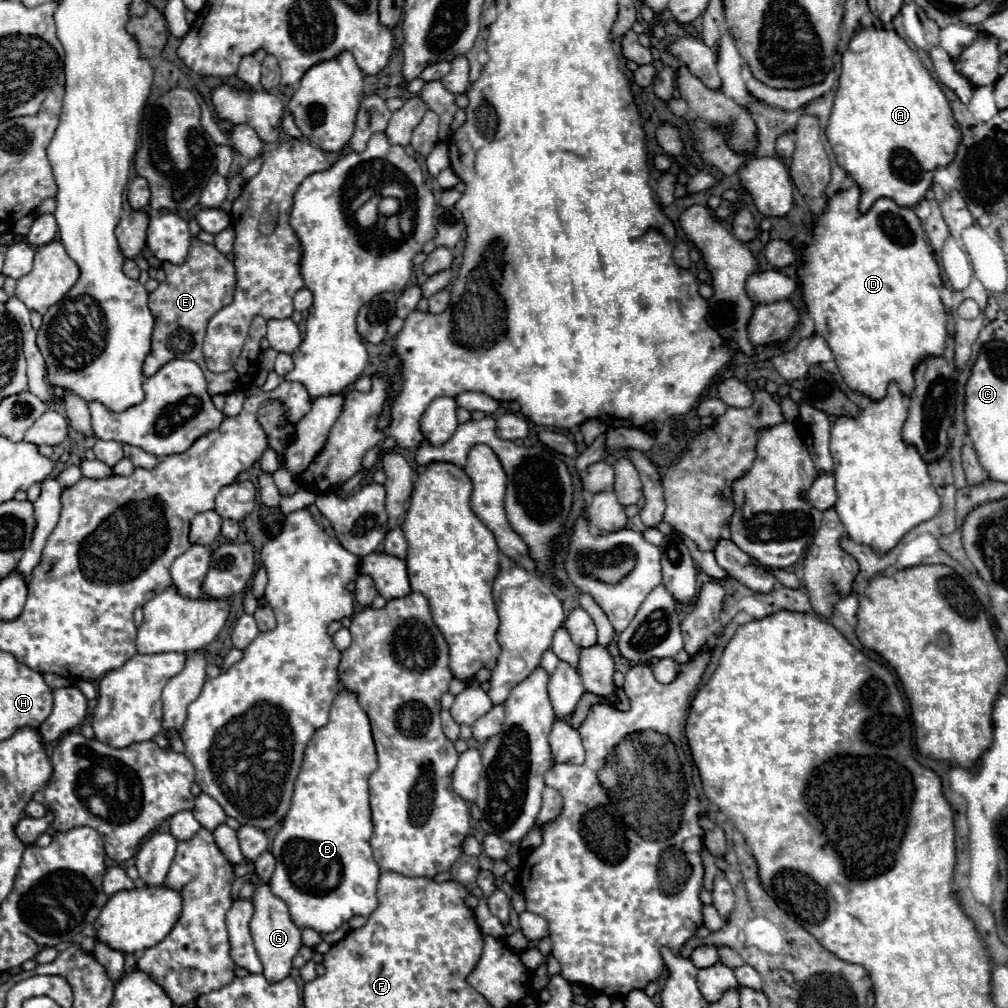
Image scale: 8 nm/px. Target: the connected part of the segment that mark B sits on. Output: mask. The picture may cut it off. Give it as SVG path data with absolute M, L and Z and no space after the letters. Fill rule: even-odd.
M342 687L340 693L336 695L334 699L334 705L332 705L332 711L330 711L330 719L324 727L316 729L316 733L312 735L308 747L306 747L306 753L304 753L304 763L302 763L302 769L300 769L300 775L294 783L294 795L292 795L292 805L290 805L290 811L288 815L284 817L282 821L282 829L278 831L278 835L274 837L272 841L272 855L276 857L276 869L272 873L272 879L270 879L270 891L280 897L288 909L290 909L290 915L292 919L296 919L296 925L300 929L304 927L312 927L316 929L318 933L330 933L334 929L338 929L344 921L348 921L350 917L354 915L370 915L376 907L378 907L378 895L376 895L376 887L378 887L378 877L380 877L380 869L372 857L372 849L370 849L370 837L372 837L372 819L370 819L370 805L368 805L368 777L376 771L378 767L378 761L376 761L376 747L374 747L374 739L372 739L372 729L370 729L370 719L366 715L366 711L362 709L360 701L358 701L358 695L352 693L350 689Z

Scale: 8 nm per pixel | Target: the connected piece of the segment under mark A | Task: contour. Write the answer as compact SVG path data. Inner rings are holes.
M860 27L842 53L842 73L826 127L836 161L860 187L860 211L868 211L880 197L894 199L900 207L914 207L932 183L932 171L948 165L960 143L960 127L946 95L926 71L918 55L892 29Z

